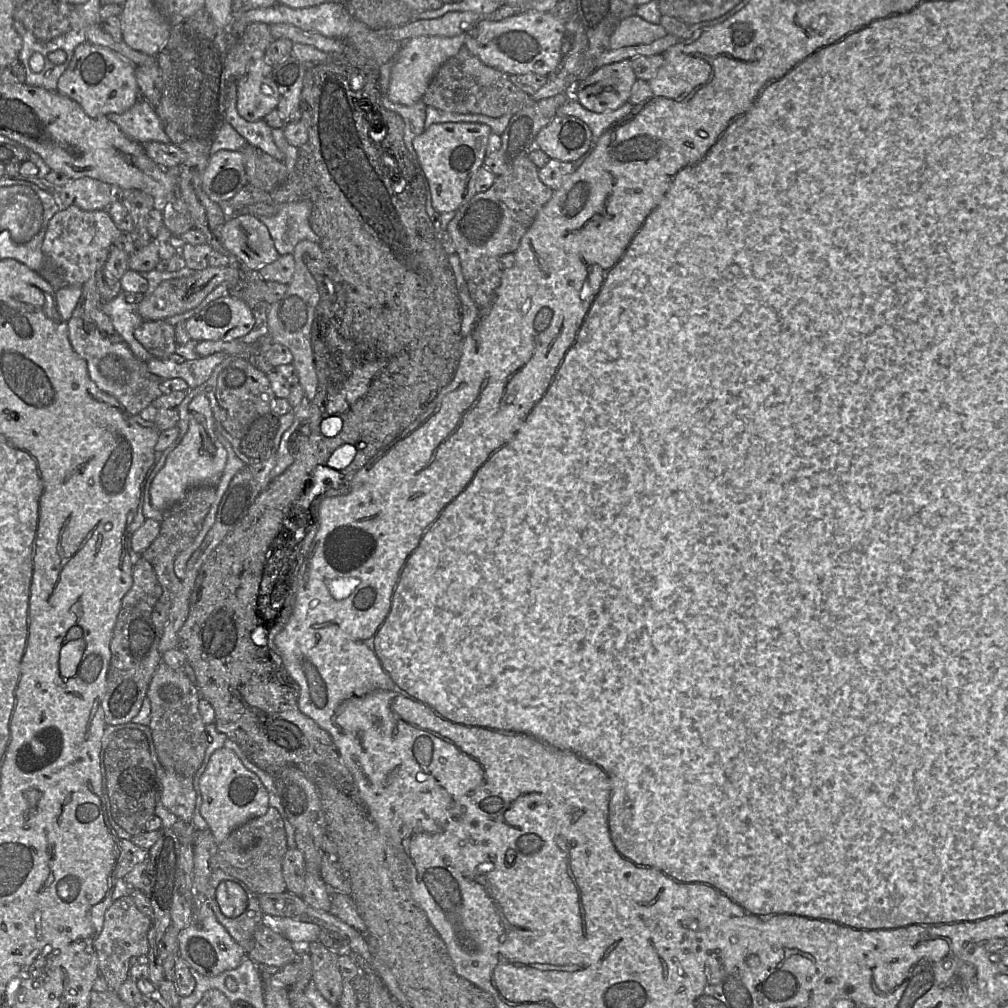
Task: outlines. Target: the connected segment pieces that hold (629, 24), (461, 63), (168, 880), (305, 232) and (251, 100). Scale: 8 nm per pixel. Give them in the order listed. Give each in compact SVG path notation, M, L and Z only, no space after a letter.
M632 15L623 19L616 27L609 39L609 49L648 44L666 34L666 30L659 23L653 24Z
M463 45L459 52L448 59L429 84L422 101L427 107L457 114L481 114L499 118L515 114L534 103L531 96L517 88L509 75L481 62Z
M160 828L157 841L148 850L147 878L149 886L144 885L142 889L153 910L152 926L148 931L147 964L149 966L148 979L156 988L165 980L164 969L160 964L158 942L165 930L172 924L172 908L179 897L179 858L180 843L172 828Z
M303 200L278 207L279 210L275 215L259 219L268 228L280 256L293 254L296 245L302 240L320 244L320 238L309 223L312 201Z
M244 75L237 86L237 110L248 122L264 120L265 116L277 108L279 91L270 76Z

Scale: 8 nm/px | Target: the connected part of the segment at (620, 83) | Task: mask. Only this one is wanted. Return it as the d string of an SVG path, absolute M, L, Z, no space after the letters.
M623 60L595 69L587 78L575 83L571 95L589 111L596 113L614 111L629 101L636 80L630 60Z

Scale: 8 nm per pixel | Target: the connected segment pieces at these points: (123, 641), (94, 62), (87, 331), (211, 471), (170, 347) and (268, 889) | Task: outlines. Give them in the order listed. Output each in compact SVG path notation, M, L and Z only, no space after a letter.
M140 557L133 565L133 584L122 599L111 640L111 661L102 700L107 725L131 722L138 714L151 679L162 662L162 654L158 649L161 632L152 621L152 612L161 594L162 587L152 565Z
M85 42L74 50L68 67L57 82L57 92L77 102L92 118L122 114L140 98L135 71L136 66L109 48Z
M91 277L82 286L82 294L69 318L68 337L74 351L87 363L87 371L91 380L103 392L116 398L125 410L133 415L139 413L163 393L159 383L151 380L146 364L135 357L127 343L114 343L103 336L91 319L91 312L100 308L101 297L97 290L97 279Z
M203 394L195 396L188 410L188 431L181 443L167 456L164 466L155 475L149 488L152 506L162 512L179 502L192 487L214 485L216 488L226 465L227 451L216 438L215 419L209 399Z
M166 320L143 321L133 334L152 357L168 360L167 356L175 353L175 327Z
M274 807L233 830L220 844L216 855L216 867L238 878L256 895L286 892L282 874L282 861L288 849L287 835L280 813Z

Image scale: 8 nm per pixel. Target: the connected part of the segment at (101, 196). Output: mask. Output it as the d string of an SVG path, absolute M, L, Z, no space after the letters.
M90 177L71 179L54 193L63 208L75 205L85 211L107 210L116 198L113 186Z

